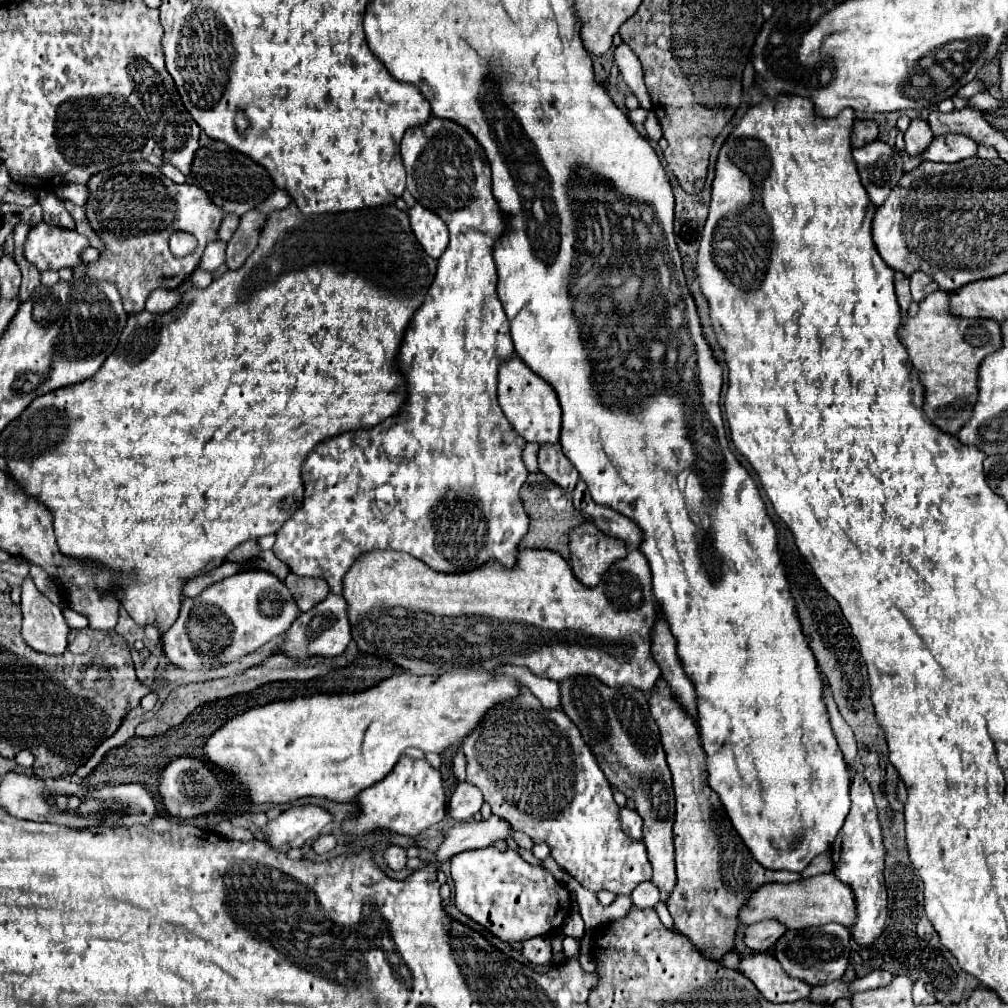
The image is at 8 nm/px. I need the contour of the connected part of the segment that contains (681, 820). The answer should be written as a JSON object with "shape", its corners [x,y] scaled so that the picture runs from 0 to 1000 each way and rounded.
{"shape":[[[658,674],[646,686],[646,707],[654,719],[662,757],[668,767],[672,809],[668,820],[672,878],[662,892],[670,922],[684,930],[688,939],[705,953],[715,953],[729,939],[733,904],[747,884],[761,876],[785,876],[795,866],[763,864],[755,860],[727,822],[711,787],[701,777],[701,749],[688,713],[668,693]]]}

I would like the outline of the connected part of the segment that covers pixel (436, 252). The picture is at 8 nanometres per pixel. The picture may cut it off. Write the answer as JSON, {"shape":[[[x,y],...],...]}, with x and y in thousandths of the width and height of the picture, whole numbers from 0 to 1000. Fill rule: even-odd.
{"shape":[[[414,201],[412,205],[406,207],[406,217],[408,217],[408,227],[418,245],[422,247],[422,251],[436,257],[445,241],[445,229],[443,223],[438,219],[438,215],[434,215],[430,209]]]}

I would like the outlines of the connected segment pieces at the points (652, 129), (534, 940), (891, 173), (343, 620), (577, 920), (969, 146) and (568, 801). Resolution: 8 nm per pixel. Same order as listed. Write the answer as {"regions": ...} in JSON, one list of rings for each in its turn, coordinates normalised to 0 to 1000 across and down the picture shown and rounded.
{"regions":[[[[644,112],[644,116],[642,116],[642,120],[640,120],[640,130],[642,130],[642,134],[648,138],[648,140],[654,140],[658,134],[656,134],[656,124],[654,124],[654,120],[652,120],[652,116],[648,114],[648,112]]],[[[527,930],[527,932],[523,932],[521,936],[519,936],[519,947],[527,953],[527,955],[531,955],[531,957],[541,957],[541,955],[545,955],[547,953],[547,947],[549,947],[549,943],[547,943],[547,936],[545,936],[545,932],[543,930]]],[[[874,138],[846,148],[846,158],[852,166],[854,180],[868,203],[876,203],[886,186],[896,176],[896,158],[892,150]]],[[[326,588],[318,598],[314,598],[311,604],[295,612],[295,616],[287,622],[283,642],[279,642],[279,646],[297,654],[303,654],[309,650],[332,652],[342,646],[346,636],[348,636],[348,618],[346,618],[346,608],[344,608],[344,596],[338,590]]],[[[568,904],[568,906],[561,912],[557,924],[559,924],[559,928],[566,928],[566,930],[570,930],[570,932],[578,930],[578,928],[580,928],[580,916],[578,916],[576,908],[574,908],[572,904]]],[[[941,132],[941,134],[928,136],[924,140],[922,148],[918,148],[916,158],[934,160],[934,162],[949,162],[949,160],[955,160],[959,156],[967,156],[969,146],[971,144],[963,136]]],[[[517,688],[513,695],[483,707],[481,715],[477,715],[475,723],[461,733],[457,743],[463,751],[463,775],[477,783],[487,805],[505,813],[509,822],[525,828],[529,836],[543,836],[549,852],[580,882],[590,886],[600,882],[610,888],[626,888],[634,876],[646,874],[648,862],[638,834],[618,826],[612,811],[614,799],[608,795],[606,779],[576,733],[572,719],[559,705],[543,705],[533,691]]]]}

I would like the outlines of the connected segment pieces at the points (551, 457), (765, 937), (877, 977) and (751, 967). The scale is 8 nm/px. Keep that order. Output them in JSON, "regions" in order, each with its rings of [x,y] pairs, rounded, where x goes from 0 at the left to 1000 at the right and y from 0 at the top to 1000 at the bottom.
{"regions":[[[[555,439],[553,441],[539,441],[535,445],[535,465],[547,477],[551,477],[555,483],[559,483],[563,489],[566,489],[572,481],[574,469],[564,459],[564,455],[559,451]]],[[[769,912],[747,916],[739,922],[739,936],[749,943],[759,943],[769,938],[769,934],[781,924],[781,920]]],[[[870,961],[870,963],[864,963],[862,967],[854,969],[854,971],[848,971],[846,977],[844,977],[844,981],[846,981],[846,985],[848,985],[848,983],[858,983],[858,981],[878,979],[878,977],[882,977],[884,971],[886,971],[886,967],[884,967],[882,963],[878,963],[878,961]]],[[[763,945],[737,949],[733,961],[749,975],[755,987],[767,995],[785,995],[791,991],[801,991],[807,981],[803,975],[783,969]]]]}

